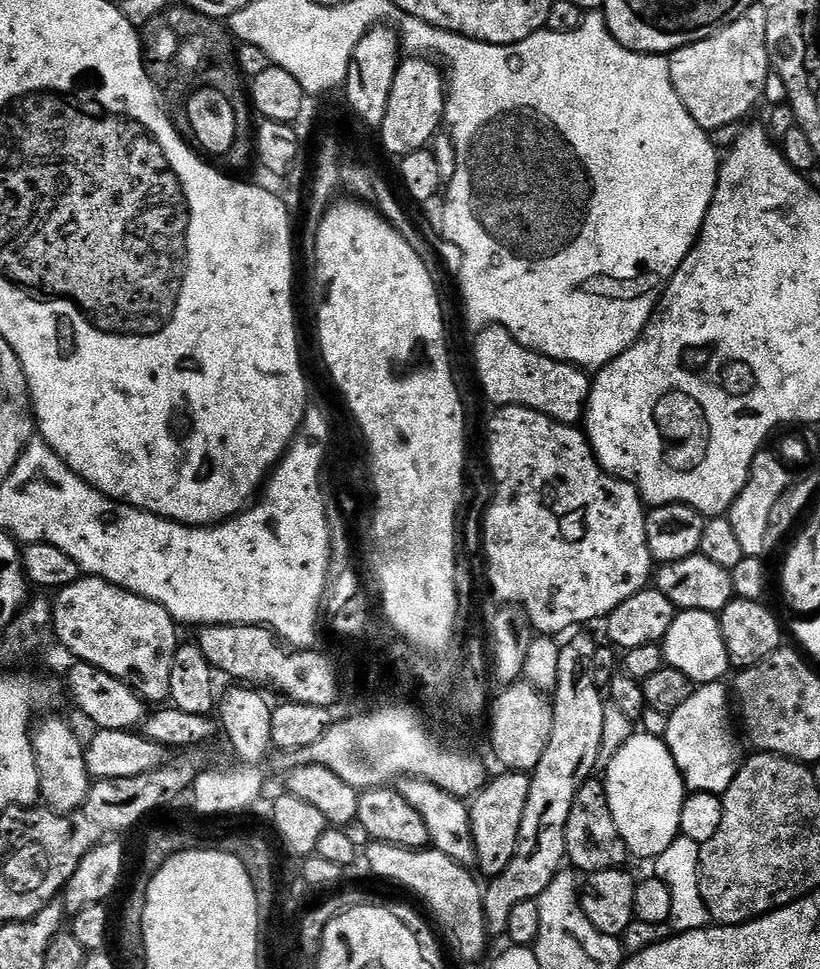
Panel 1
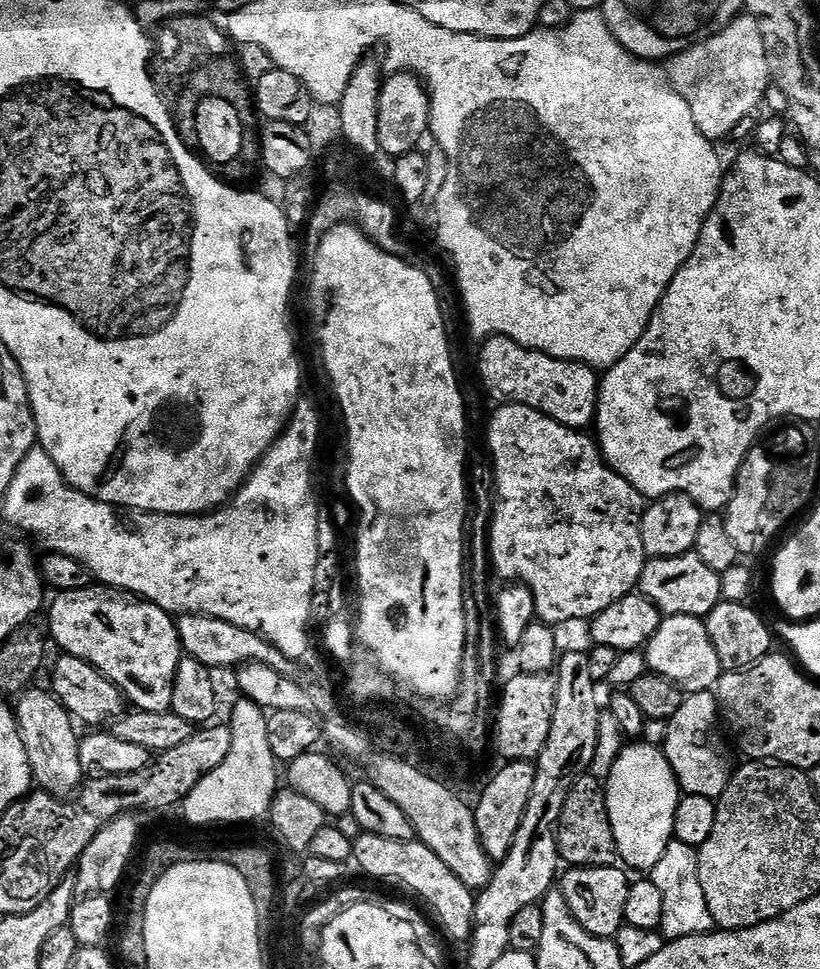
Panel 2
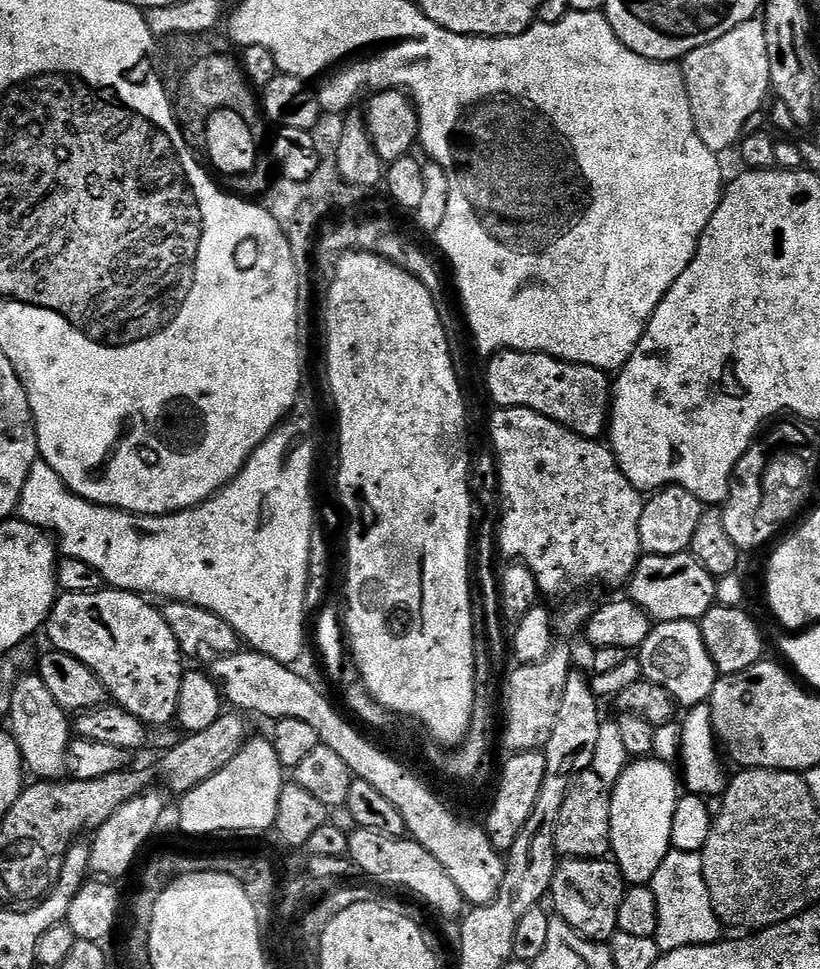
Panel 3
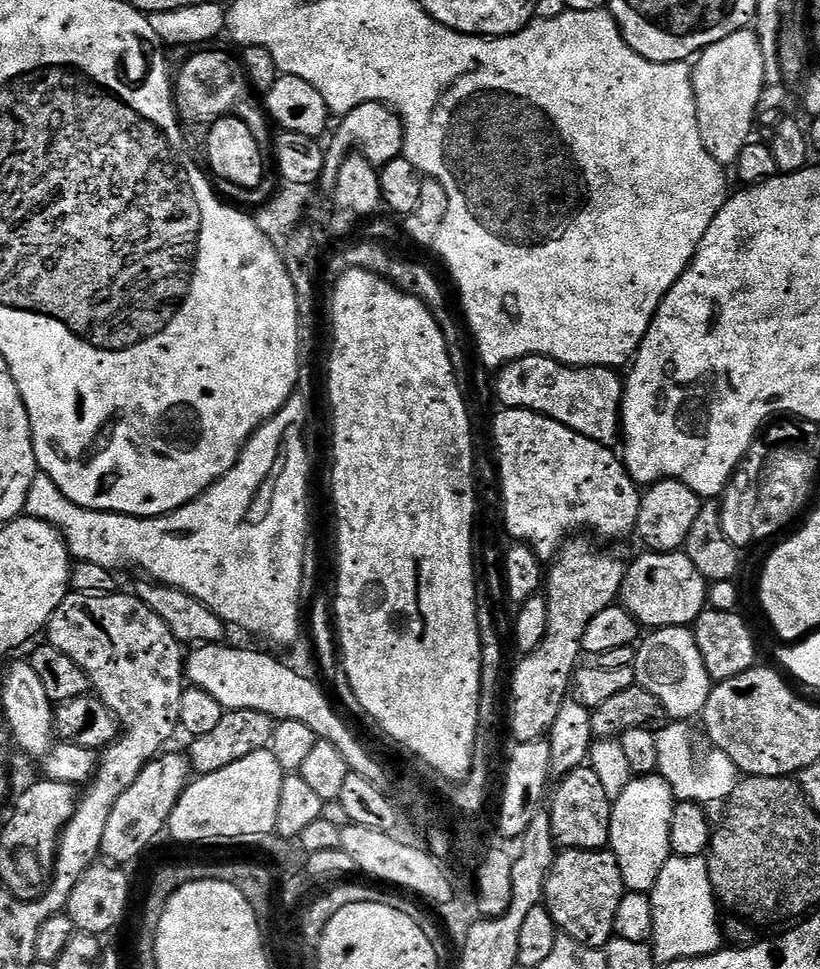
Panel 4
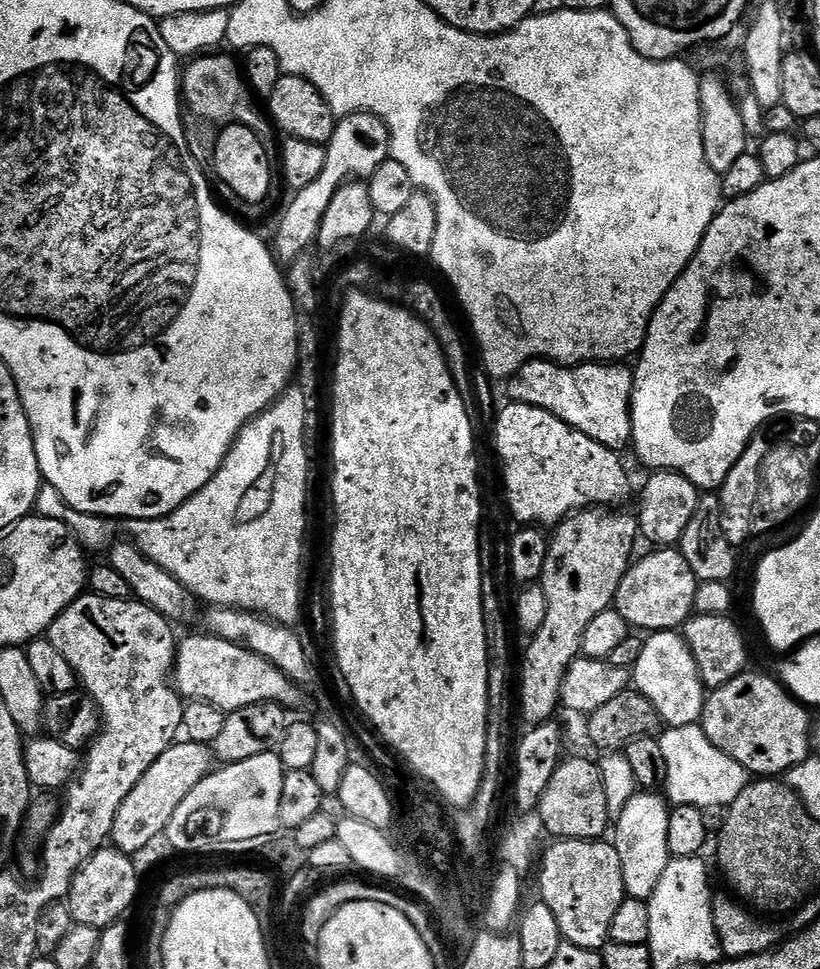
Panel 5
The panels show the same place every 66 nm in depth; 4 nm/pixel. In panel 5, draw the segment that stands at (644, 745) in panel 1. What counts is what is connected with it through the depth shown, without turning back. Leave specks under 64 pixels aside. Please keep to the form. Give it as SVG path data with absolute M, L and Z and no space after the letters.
M652 790L637 791L626 810L614 820L614 843L618 858L622 858L622 882L625 893L633 900L647 901L654 894L654 886L662 879L662 870L666 870L670 859L666 830L668 829L669 805L663 795Z

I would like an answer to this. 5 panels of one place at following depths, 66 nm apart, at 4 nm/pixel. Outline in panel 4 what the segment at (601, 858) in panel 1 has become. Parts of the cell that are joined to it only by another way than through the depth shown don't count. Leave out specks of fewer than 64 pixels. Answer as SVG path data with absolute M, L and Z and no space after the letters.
M591 766L575 768L570 774L559 777L560 784L551 789L546 811L550 818L552 837L561 849L604 850L609 847L612 799L602 786L598 774Z

